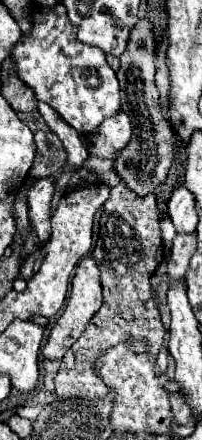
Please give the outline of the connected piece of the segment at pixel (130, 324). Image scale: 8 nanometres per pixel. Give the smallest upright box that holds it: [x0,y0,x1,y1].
[55,182,165,398]

